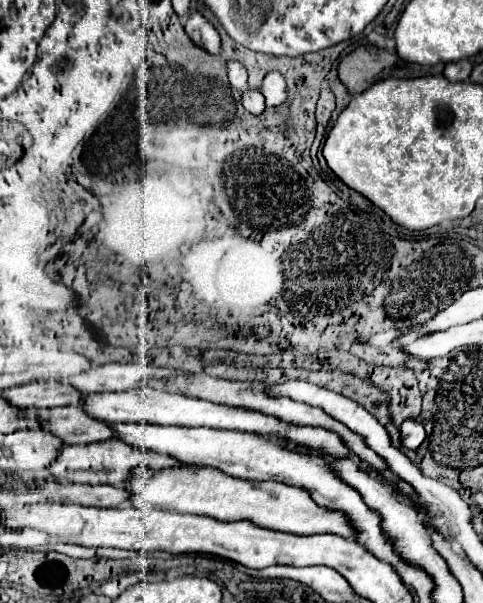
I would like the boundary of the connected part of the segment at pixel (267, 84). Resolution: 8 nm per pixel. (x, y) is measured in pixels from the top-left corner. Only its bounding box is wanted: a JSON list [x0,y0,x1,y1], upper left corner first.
[262,72,288,108]

